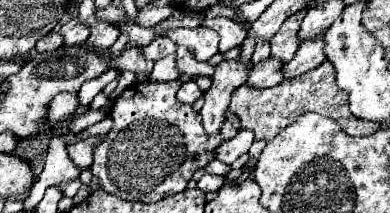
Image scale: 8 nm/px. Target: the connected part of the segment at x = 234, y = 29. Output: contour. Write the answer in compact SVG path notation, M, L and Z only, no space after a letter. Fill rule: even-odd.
M216 17L216 19L210 19L206 25L220 35L220 45L218 45L220 53L224 53L232 47L238 47L240 41L244 41L244 33L246 33L244 23L230 21L226 17Z

